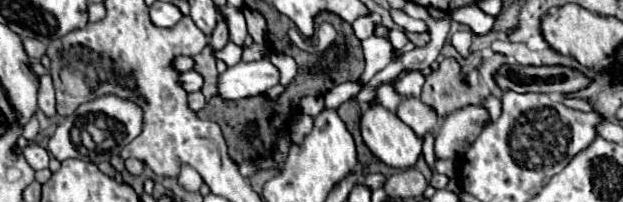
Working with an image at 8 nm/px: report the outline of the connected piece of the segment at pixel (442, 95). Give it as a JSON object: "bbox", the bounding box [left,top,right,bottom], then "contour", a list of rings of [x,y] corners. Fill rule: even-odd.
{"bbox":[421,54,507,118],"contour":[[[493,54],[491,58],[483,60],[483,64],[479,66],[479,86],[467,86],[461,82],[459,78],[459,64],[453,58],[447,58],[439,64],[437,70],[433,70],[423,86],[421,92],[421,102],[425,102],[429,108],[433,108],[441,118],[445,118],[445,114],[451,114],[453,110],[459,110],[461,106],[471,106],[471,104],[481,104],[487,96],[493,94],[495,90],[495,82],[493,82],[493,74],[497,74],[497,66],[503,66],[507,62],[507,58],[503,54]]]}

